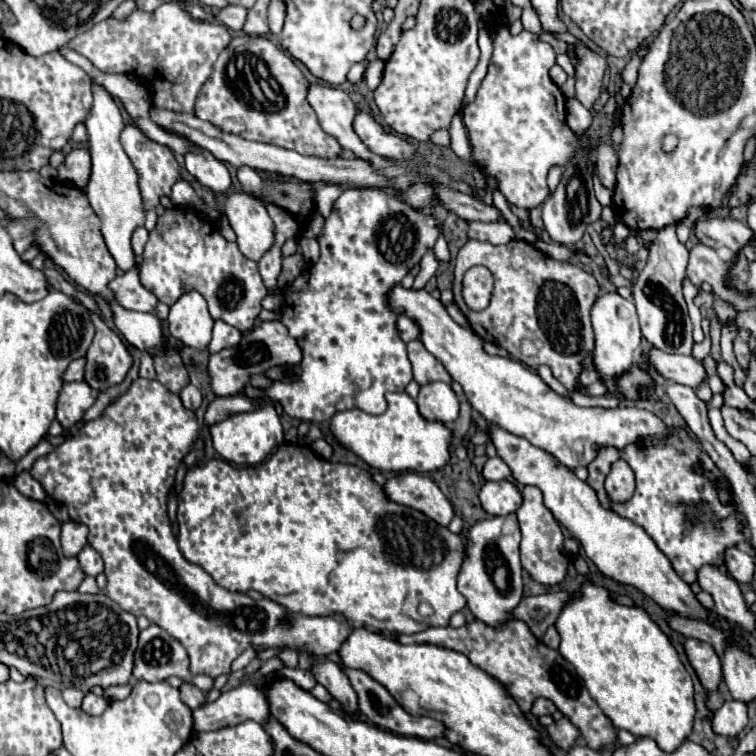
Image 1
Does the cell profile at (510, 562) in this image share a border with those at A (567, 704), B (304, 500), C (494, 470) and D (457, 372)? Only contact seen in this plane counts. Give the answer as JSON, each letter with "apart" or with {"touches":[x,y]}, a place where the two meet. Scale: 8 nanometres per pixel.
{"A":{"touches":[489,623]},"B":{"touches":[458,572]},"C":"apart","D":"apart"}

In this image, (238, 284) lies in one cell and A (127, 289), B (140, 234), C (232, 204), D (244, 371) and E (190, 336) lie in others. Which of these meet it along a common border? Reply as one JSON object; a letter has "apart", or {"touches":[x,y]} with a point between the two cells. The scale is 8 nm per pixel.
{"A":{"touches":[146,287]},"B":{"touches":[145,243]},"C":{"touches":[242,253]},"D":{"touches":[251,327]},"E":{"touches":[202,295]}}

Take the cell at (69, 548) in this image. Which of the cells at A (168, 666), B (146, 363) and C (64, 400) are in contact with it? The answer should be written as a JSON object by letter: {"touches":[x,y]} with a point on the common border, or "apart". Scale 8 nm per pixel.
{"A":"apart","B":"apart","C":"apart"}

